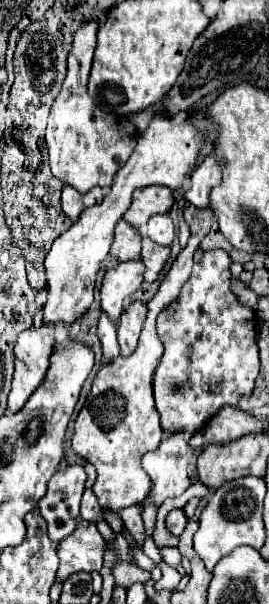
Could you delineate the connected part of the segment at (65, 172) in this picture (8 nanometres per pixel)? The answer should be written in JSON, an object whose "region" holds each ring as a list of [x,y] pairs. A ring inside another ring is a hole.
{"region":[[[98,20],[84,24],[74,36],[74,48],[68,54],[68,76],[50,108],[44,138],[50,154],[52,174],[82,194],[94,186],[110,188],[114,174],[124,166],[138,140],[138,130],[130,124],[128,118],[104,114],[86,92],[92,54],[96,48],[96,32]]]}

